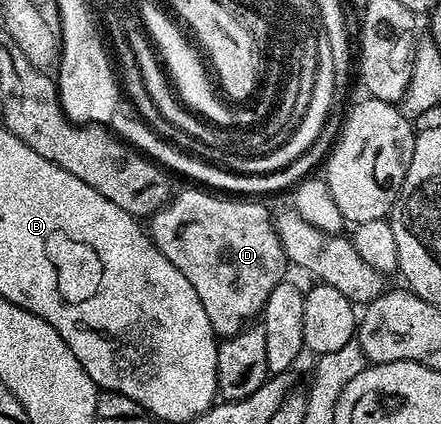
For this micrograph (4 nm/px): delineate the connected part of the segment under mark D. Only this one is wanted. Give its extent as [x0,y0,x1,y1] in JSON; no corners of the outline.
[147,187,287,339]

